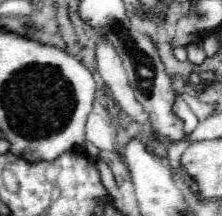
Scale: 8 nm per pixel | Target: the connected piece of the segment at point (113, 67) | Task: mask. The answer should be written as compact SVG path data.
M107 41L97 43L97 71L99 71L101 79L105 81L105 85L109 87L119 109L135 123L149 127L149 115L145 113L141 103L135 99L135 93L127 79L125 67L123 67L119 55L115 55L115 49Z

